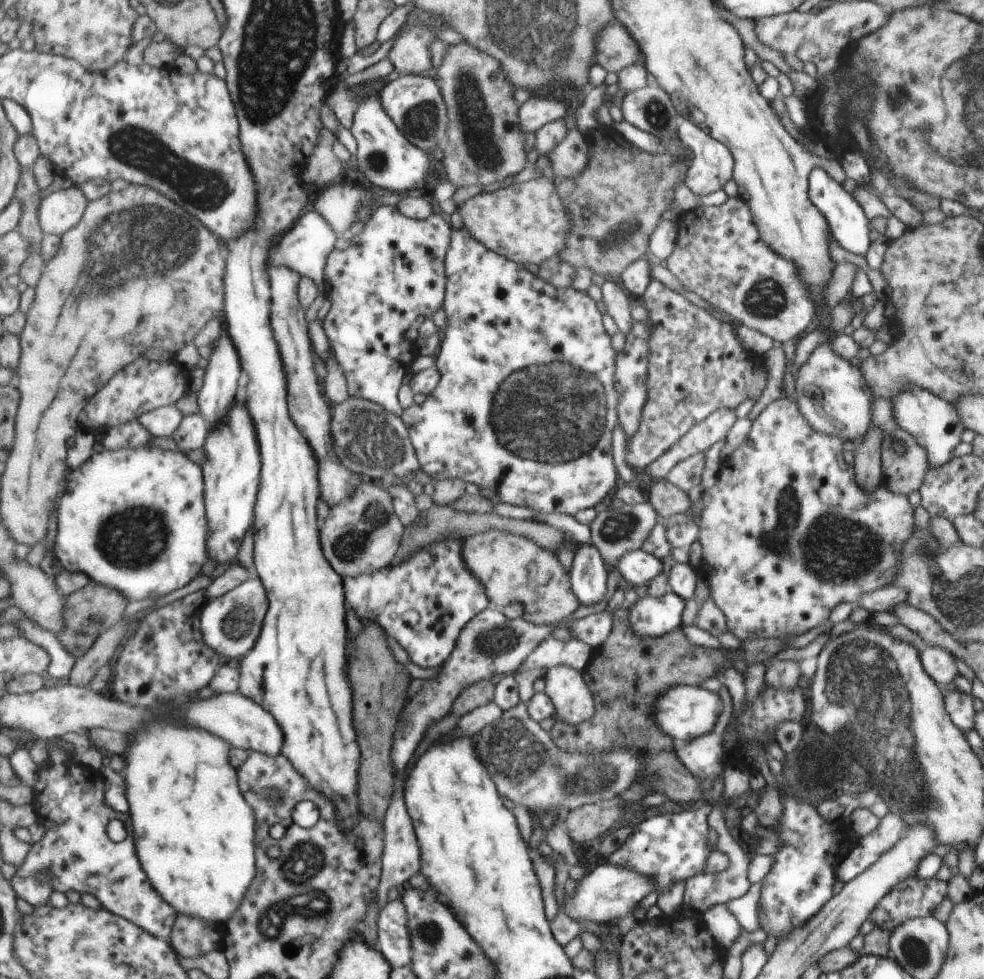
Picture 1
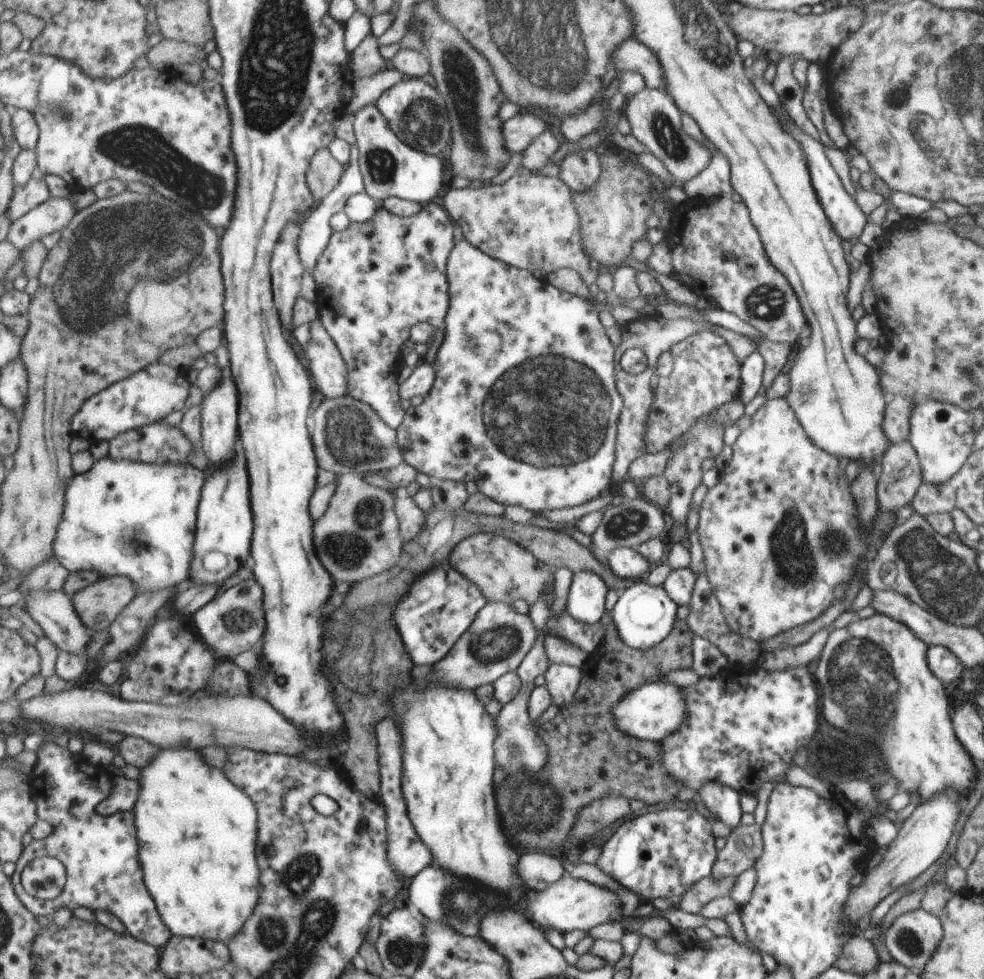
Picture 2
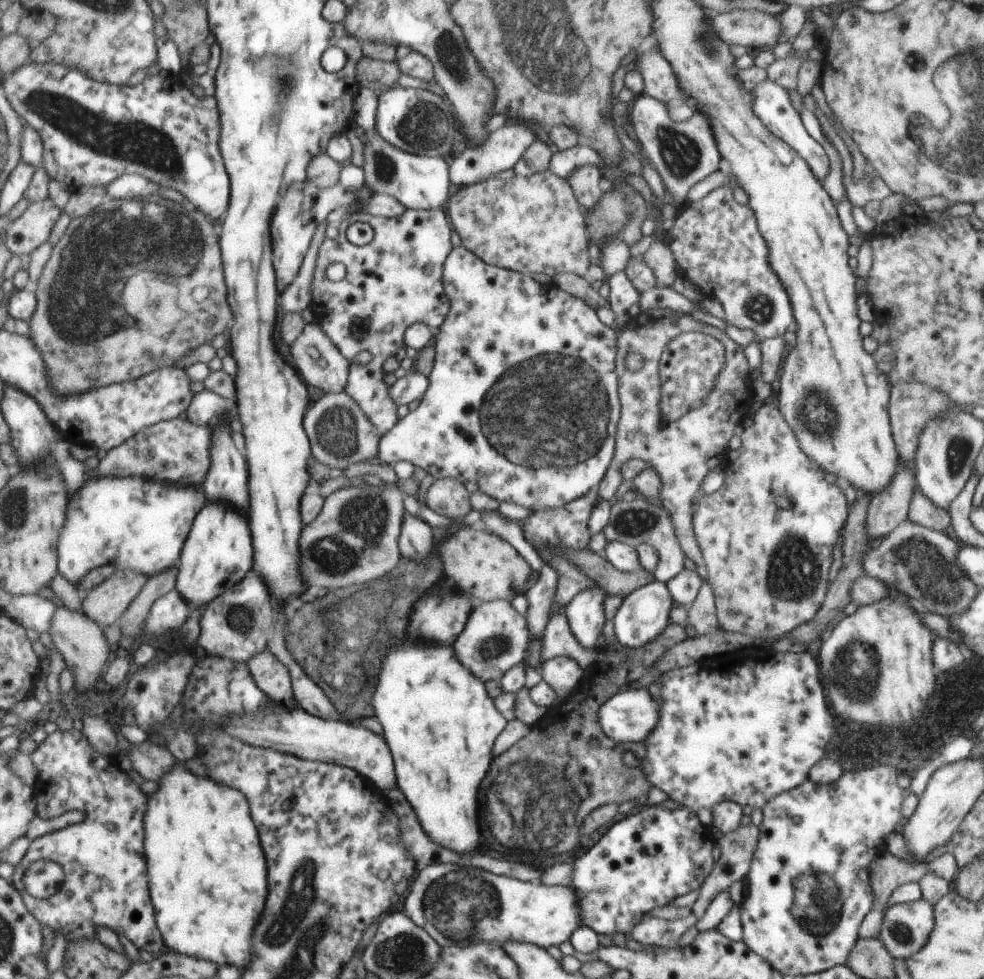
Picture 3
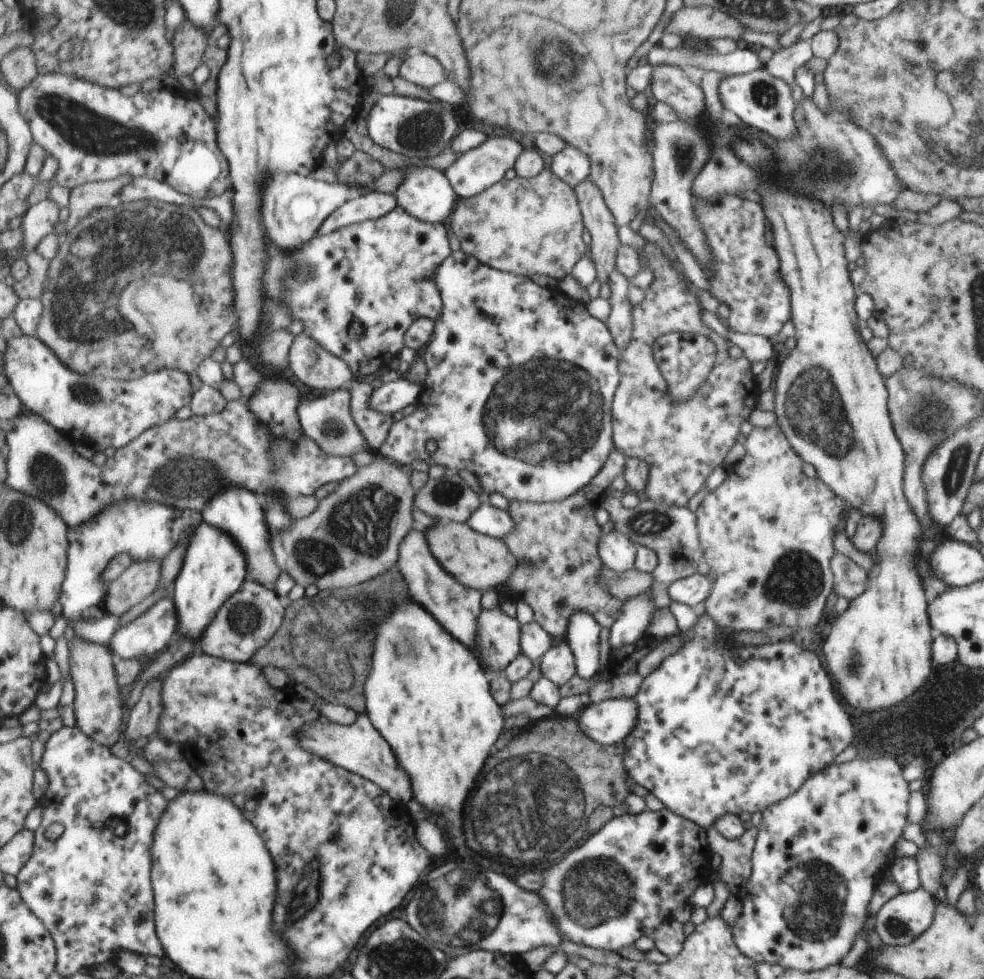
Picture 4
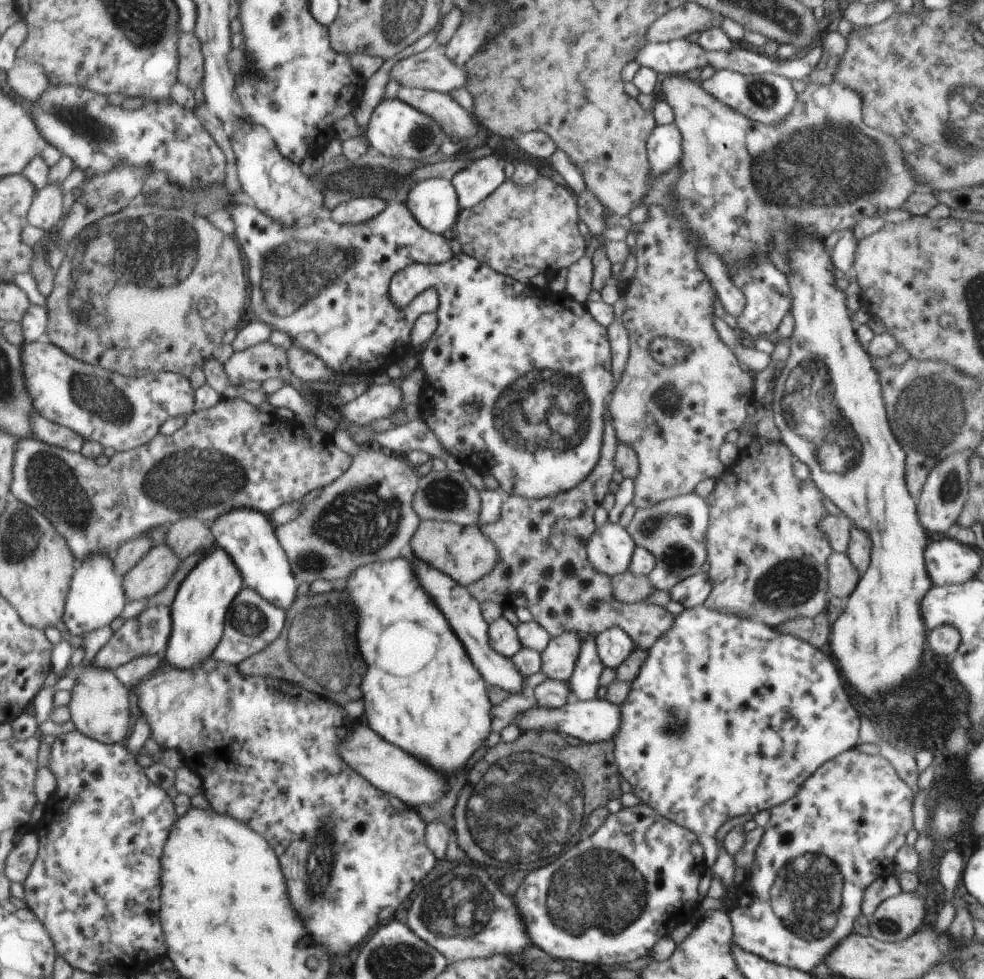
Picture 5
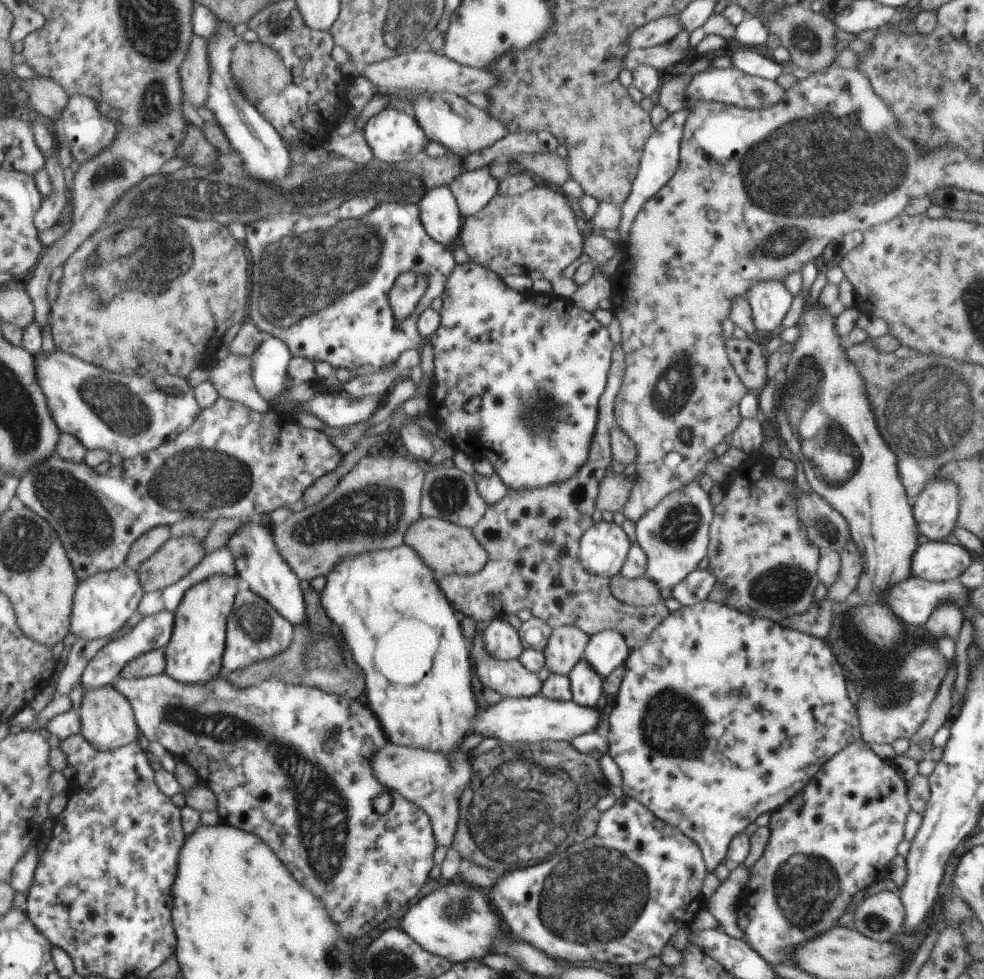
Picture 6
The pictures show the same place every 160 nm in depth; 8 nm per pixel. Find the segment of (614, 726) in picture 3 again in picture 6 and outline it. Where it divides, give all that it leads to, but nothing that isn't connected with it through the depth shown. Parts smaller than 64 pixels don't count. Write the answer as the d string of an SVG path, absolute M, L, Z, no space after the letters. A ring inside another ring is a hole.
M539 695L513 698L506 697L499 704L479 710L473 733L479 733L484 738L497 737L500 745L516 742L567 741L575 736L593 731L602 720L596 707L578 705L573 700L556 701Z

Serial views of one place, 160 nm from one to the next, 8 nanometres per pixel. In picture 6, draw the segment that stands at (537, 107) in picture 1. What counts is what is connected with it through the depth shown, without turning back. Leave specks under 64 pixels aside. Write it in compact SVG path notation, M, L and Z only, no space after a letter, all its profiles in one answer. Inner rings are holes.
M482 166L472 171L465 170L450 184L461 214L467 218L483 210L491 199L500 192L500 182L493 176L491 166Z

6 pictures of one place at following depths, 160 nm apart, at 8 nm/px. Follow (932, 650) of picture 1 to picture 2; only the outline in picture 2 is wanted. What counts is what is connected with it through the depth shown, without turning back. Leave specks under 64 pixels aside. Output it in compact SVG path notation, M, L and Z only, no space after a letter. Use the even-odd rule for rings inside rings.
M931 645L928 647L927 663L928 668L947 686L953 680L964 680L967 677L965 668L960 663L960 660L941 645Z

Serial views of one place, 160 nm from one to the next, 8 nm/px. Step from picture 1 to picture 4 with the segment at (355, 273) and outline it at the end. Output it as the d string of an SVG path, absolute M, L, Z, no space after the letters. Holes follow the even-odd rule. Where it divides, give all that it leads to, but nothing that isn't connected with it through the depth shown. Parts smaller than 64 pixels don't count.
M398 206L395 210L392 210L389 214L382 216L378 219L366 220L362 223L352 224L328 235L319 235L304 246L298 249L297 252L289 253L281 251L276 248L276 245L269 241L270 250L270 263L268 266L268 272L266 273L264 281L266 282L266 294L269 292L268 297L277 298L277 305L285 303L292 308L294 320L302 320L305 323L304 332L309 336L312 336L321 346L324 346L329 352L335 354L339 358L342 358L351 367L355 376L354 380L351 380L346 386L349 392L349 416L355 419L355 422L359 425L361 432L365 435L367 442L370 444L372 451L377 451L383 446L383 443L389 438L391 427L393 426L394 419L391 415L379 412L370 405L370 398L372 397L373 389L369 383L362 381L364 376L369 374L375 374L377 370L387 365L387 362L397 354L401 352L403 348L403 340L406 340L409 328L412 324L420 318L427 317L437 322L444 311L444 302L441 300L441 291L436 285L434 277L437 274L438 268L451 256L451 242L449 242L449 234L447 234L447 228L444 223L428 223L421 220L412 213L407 212L402 206Z

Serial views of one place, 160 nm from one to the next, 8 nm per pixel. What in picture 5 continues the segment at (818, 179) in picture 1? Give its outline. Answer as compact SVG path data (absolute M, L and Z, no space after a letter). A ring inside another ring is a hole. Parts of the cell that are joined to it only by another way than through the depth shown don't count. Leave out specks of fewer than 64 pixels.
M723 69L715 71L700 84L705 92L736 113L746 116L749 120L774 127L783 123L789 116L797 99L796 93L791 87L791 81L787 77L775 73L742 75Z

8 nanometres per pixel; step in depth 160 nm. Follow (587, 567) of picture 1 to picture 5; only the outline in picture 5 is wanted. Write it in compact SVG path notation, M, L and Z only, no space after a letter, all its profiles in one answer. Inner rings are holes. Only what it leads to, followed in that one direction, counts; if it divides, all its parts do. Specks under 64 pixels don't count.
M577 633L577 636L580 636L579 658L576 660L576 670L573 671L572 679L568 682L571 685L571 695L579 701L586 701L595 698L597 681L603 666L597 656L594 636L587 633Z

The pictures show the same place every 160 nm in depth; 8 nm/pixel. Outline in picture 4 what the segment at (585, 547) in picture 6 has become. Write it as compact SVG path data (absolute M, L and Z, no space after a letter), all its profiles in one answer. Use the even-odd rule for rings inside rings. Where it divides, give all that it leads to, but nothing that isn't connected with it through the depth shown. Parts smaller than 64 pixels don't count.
M610 531L601 535L597 552L608 571L625 572L631 569L631 566L634 566L635 546L629 542L628 537L621 533Z

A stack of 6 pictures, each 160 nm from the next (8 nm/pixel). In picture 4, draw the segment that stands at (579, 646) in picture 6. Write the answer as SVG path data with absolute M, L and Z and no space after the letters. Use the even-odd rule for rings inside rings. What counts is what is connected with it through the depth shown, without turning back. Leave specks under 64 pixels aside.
M565 640L551 645L547 652L539 658L540 673L556 687L565 684L573 674L576 666L573 666L573 655Z

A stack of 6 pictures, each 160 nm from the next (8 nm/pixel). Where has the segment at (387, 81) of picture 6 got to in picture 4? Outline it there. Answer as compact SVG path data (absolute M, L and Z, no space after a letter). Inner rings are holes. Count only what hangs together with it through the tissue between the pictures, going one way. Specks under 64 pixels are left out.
M427 53L408 57L400 66L399 74L426 89L448 80L444 66Z

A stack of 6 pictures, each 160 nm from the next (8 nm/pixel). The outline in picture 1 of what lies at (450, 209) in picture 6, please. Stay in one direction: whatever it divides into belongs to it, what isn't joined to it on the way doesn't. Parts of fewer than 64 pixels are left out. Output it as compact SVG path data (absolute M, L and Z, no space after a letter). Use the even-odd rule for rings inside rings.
M371 93L360 98L350 132L357 142L355 157L358 169L373 187L378 186L385 193L396 192L399 195L425 194L425 174L431 164L429 153L407 140L406 134L401 132L394 118L386 111L381 93Z

